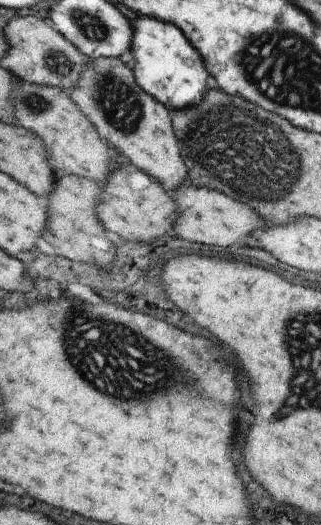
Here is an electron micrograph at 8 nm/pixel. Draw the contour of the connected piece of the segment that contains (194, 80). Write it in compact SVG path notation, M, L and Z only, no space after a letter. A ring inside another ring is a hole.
M139 17L131 21L131 49L134 60L132 72L135 83L155 101L165 105L170 111L197 105L207 91L209 73L203 67L199 53L187 43L181 31L173 25L161 23L157 19Z

